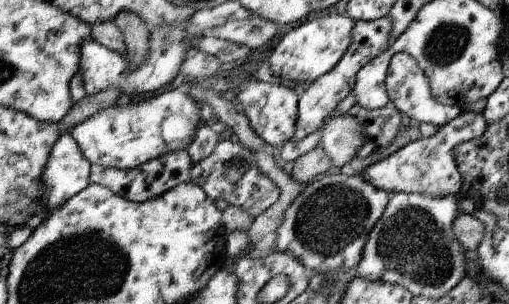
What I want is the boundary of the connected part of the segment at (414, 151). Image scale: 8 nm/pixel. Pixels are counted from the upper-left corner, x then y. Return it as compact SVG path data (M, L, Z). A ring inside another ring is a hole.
M463 109L461 115L440 126L433 136L415 138L388 157L366 167L359 176L375 188L392 193L421 193L435 197L457 195L462 191L462 176L455 166L453 150L458 144L479 138L486 126L483 113Z

